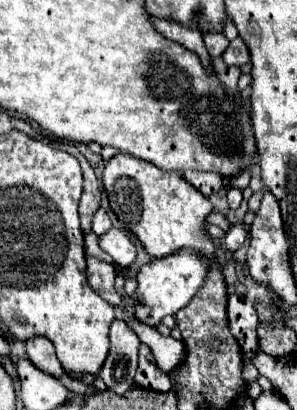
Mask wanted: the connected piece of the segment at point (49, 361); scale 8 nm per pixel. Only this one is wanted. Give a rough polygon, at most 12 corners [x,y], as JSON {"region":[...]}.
{"region":[[36,336],[26,352],[36,368],[56,376],[70,392],[90,392],[62,368],[54,344]]}

